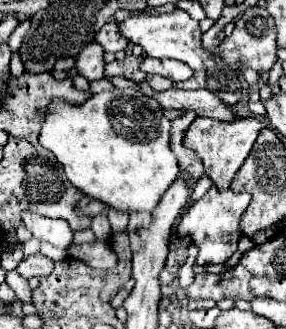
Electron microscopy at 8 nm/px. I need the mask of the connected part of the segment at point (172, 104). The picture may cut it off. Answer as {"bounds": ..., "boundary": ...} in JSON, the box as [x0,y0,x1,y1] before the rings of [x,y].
{"bounds":[136,82,236,120],"boundary":[[[146,82],[136,84],[144,96],[154,98],[162,108],[184,108],[192,110],[198,116],[208,116],[216,120],[232,120],[236,114],[220,102],[220,98],[210,92],[208,88],[202,90],[180,90],[180,88],[170,88],[170,90],[154,90]]]}

